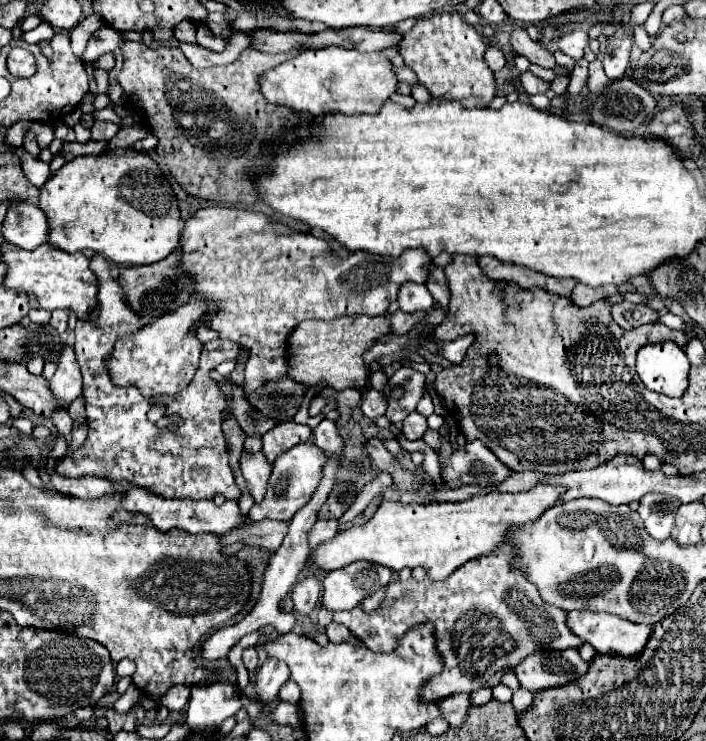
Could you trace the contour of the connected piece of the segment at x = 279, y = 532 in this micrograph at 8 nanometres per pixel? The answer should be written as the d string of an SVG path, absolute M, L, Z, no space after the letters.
M263 519L257 523L251 523L247 527L237 527L225 535L221 535L221 543L245 543L245 545L257 545L267 551L277 551L283 537L287 533L287 523L285 521L273 521L273 519Z

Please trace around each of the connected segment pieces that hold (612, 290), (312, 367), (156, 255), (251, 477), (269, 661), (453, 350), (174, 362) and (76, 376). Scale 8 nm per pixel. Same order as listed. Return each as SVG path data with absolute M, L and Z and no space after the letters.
M579 283L579 285L573 289L571 299L573 299L573 303L575 303L575 305L579 305L579 307L587 307L587 305L591 305L591 303L593 303L593 301L597 301L597 299L605 299L605 297L615 295L617 291L619 291L619 287L615 287L615 285L589 287L589 285Z
M337 317L333 321L303 321L289 337L289 377L305 385L317 385L321 381L331 389L365 389L365 363L363 353L373 347L383 335L391 333L387 317Z
M113 149L65 163L41 187L39 207L49 219L49 243L67 253L91 249L115 263L149 265L161 261L177 249L183 233L171 183L149 153L135 149Z
M243 451L241 471L243 471L243 477L247 481L247 489L249 489L251 497L255 499L255 503L259 503L265 497L267 481L271 475L271 463L265 461L265 455L261 451L259 453Z
M267 657L261 669L257 671L257 681L255 681L259 701L263 705L269 705L277 697L279 687L287 683L287 679L289 679L289 667L285 667L285 661Z
M465 335L465 337L459 337L455 341L437 341L437 347L439 347L439 353L445 357L445 359L451 359L453 363L459 363L463 357L465 357L465 351L471 347L473 343L473 335Z
M191 299L177 311L167 313L155 319L153 323L145 325L141 331L119 339L107 363L113 381L121 387L137 385L145 397L175 395L183 391L191 383L199 367L199 355L203 345L195 337L195 329L197 321L201 321L201 317L205 317L207 311L209 311L209 301Z
M65 345L57 361L57 371L50 379L50 388L59 402L67 407L82 393L83 381L79 365L75 361L75 351Z

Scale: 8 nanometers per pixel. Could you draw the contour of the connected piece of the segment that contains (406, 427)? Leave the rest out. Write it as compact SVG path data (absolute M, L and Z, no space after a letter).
M417 411L409 413L407 419L403 421L403 435L409 439L409 441L417 441L425 435L427 431L427 419L423 415L419 415Z

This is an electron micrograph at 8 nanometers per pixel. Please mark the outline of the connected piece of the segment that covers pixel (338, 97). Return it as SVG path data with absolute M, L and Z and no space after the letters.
M341 47L309 49L299 57L269 69L261 79L261 93L269 103L281 103L295 111L307 111L315 117L327 113L361 115L377 113L397 89L397 75L383 53L357 53Z

